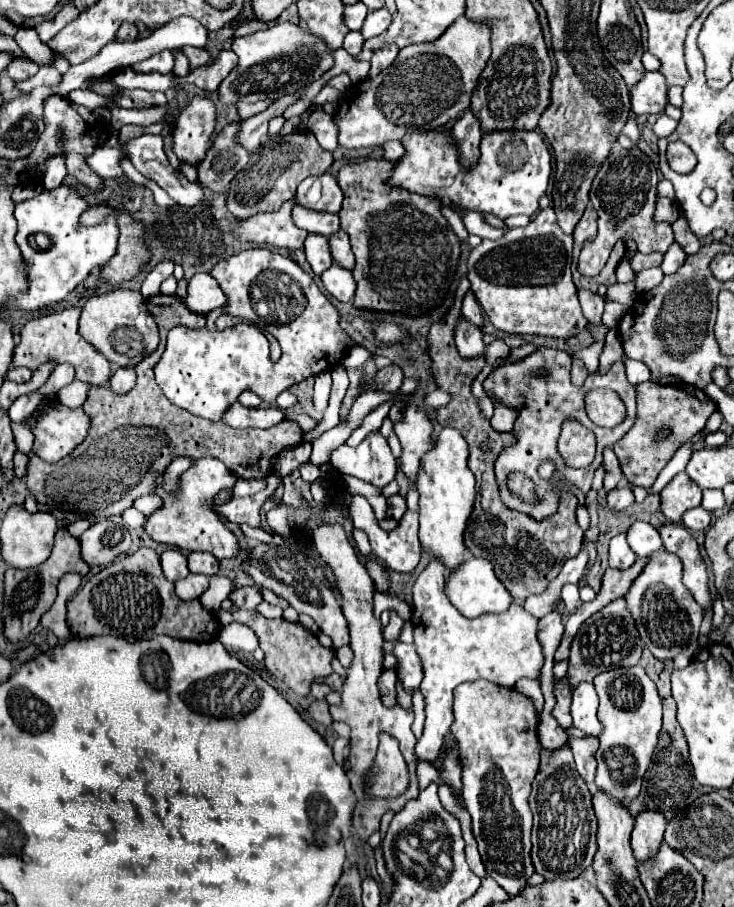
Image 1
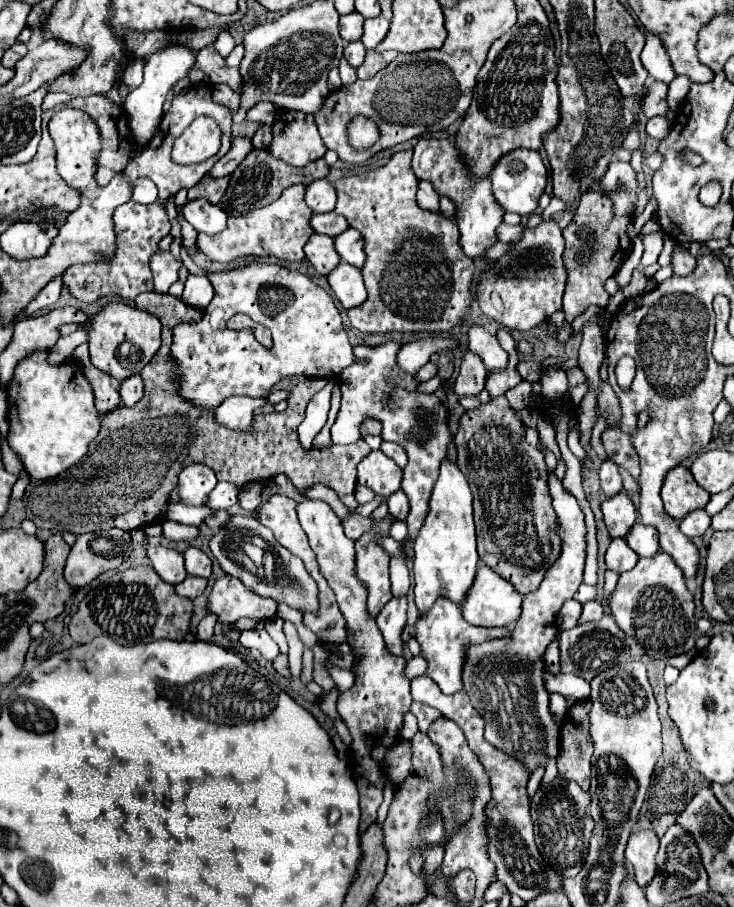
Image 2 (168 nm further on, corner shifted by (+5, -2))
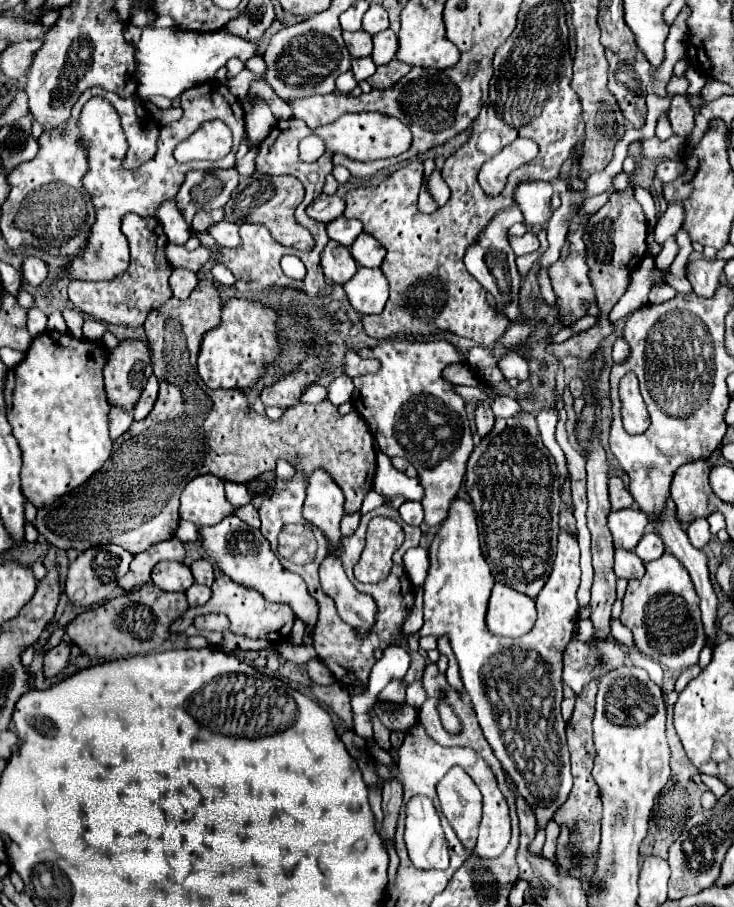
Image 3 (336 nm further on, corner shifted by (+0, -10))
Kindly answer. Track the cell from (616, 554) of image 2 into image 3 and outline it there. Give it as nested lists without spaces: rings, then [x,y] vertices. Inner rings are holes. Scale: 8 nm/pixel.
[[[615,550],[615,574],[617,578],[641,578],[645,574],[645,564],[631,550]]]

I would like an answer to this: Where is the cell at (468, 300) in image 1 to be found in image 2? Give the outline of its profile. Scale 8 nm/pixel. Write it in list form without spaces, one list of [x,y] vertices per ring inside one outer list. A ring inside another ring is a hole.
[[[470,326],[468,340],[470,350],[482,358],[488,370],[504,370],[508,366],[508,352],[502,350],[496,336],[488,334],[482,326]]]

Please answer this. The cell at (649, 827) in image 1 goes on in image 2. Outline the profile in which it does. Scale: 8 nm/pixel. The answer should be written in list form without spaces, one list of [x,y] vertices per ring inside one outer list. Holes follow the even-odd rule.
[[[652,830],[634,832],[628,840],[626,862],[634,868],[634,880],[640,888],[646,888],[650,880],[656,876],[656,852],[658,852],[658,836]]]

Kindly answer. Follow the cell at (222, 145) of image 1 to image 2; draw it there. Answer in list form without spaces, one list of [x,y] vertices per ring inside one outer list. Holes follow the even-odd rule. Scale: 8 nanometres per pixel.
[[[204,176],[194,188],[188,190],[188,200],[196,200],[196,198],[206,198],[212,204],[218,204],[220,198],[224,196],[228,188],[228,178],[218,178],[218,180],[210,180],[208,176]]]

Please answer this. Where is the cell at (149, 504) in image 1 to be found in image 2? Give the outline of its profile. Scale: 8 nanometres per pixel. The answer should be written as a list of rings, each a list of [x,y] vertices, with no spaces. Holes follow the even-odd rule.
[[[170,504],[164,520],[174,520],[180,524],[188,524],[188,526],[200,526],[204,522],[204,518],[208,518],[212,514],[210,508],[194,508],[194,506],[184,506],[184,504]]]

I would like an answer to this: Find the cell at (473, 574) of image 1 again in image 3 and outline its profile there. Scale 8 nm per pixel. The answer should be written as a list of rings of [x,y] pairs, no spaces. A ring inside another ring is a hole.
[[[503,584],[493,586],[485,618],[491,634],[519,638],[533,628],[535,620],[537,610],[533,598],[523,596]]]

